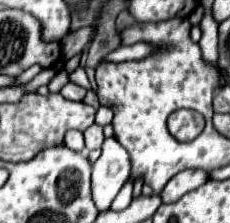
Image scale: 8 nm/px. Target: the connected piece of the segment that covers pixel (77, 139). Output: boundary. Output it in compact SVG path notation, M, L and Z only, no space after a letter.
M67 131L65 137L65 145L71 147L73 151L85 151L85 143L83 143L83 133L81 131Z

